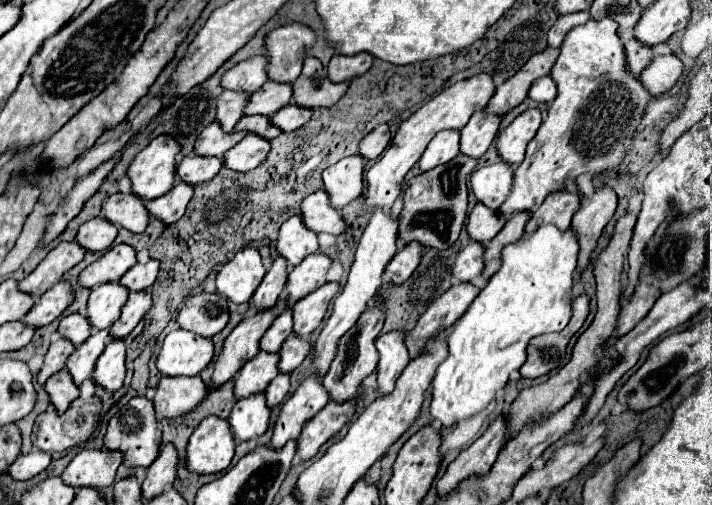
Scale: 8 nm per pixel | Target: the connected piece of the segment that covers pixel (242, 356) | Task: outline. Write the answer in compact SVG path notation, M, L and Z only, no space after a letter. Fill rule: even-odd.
M279 298L275 306L265 308L265 312L259 310L253 316L239 322L239 326L227 336L223 352L213 362L215 370L213 370L211 388L227 382L229 378L233 378L237 374L237 370L259 352L261 336L267 332L267 328L273 324L273 320L285 308L287 308L287 300Z

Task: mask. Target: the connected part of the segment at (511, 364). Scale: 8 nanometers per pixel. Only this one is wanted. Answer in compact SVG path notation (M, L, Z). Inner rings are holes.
M539 226L535 234L523 236L517 244L503 248L503 264L489 278L487 286L479 292L479 296L471 302L465 314L457 320L449 334L449 356L437 368L437 374L431 382L433 398L429 406L429 414L443 428L451 428L453 424L477 416L483 412L497 396L499 390L505 388L509 374L519 370L527 362L527 344L531 338L547 332L559 332L565 328L571 316L571 306L563 300L573 282L573 270L577 266L579 244L571 230L559 232L557 226Z

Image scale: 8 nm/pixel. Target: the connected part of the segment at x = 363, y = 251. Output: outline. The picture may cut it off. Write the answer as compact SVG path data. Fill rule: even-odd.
M377 208L375 214L371 216L371 220L369 220L369 224L367 224L367 228L365 228L365 232L361 236L361 242L357 246L355 262L351 266L347 284L343 286L341 294L337 294L337 298L333 300L333 314L327 320L327 326L323 328L323 332L319 334L319 338L315 342L315 368L317 368L317 374L325 376L325 372L329 370L329 364L331 364L335 352L337 352L339 338L357 322L357 318L365 310L367 302L377 294L377 290L381 286L381 274L383 274L385 266L389 264L389 260L399 250L397 248L397 240L399 240L399 220L401 220L399 214L389 214L383 208Z

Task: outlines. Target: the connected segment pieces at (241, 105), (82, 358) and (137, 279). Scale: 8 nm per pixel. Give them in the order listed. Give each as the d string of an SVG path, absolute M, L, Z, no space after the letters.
M225 90L217 98L217 120L223 124L225 130L233 130L235 124L243 118L243 110L249 104L251 92L235 92L235 90Z
M97 330L95 334L89 336L89 340L85 340L81 346L77 346L77 350L69 356L67 360L67 370L71 372L73 380L81 386L81 382L89 376L93 376L95 370L95 362L101 356L101 352L105 350L109 338L109 330Z
M149 260L145 264L137 262L129 272L125 272L121 282L125 282L125 286L129 286L129 290L133 290L133 292L145 290L155 282L155 278L159 274L159 268L161 268L159 260Z

